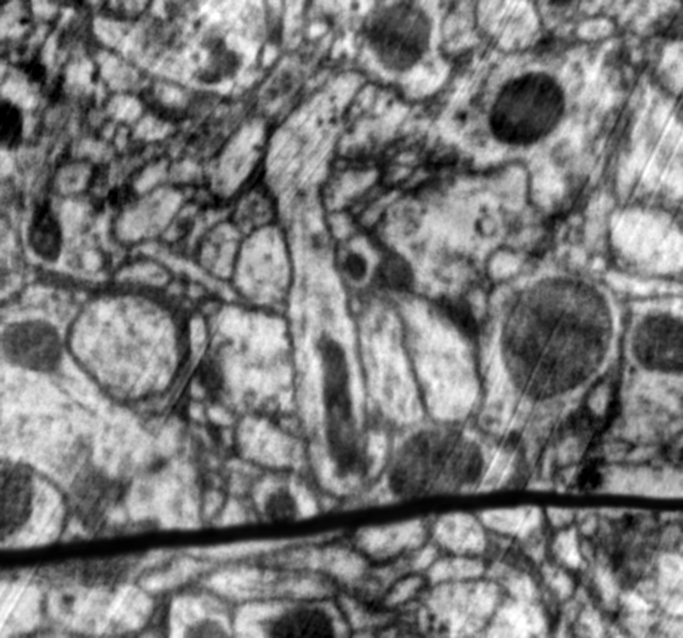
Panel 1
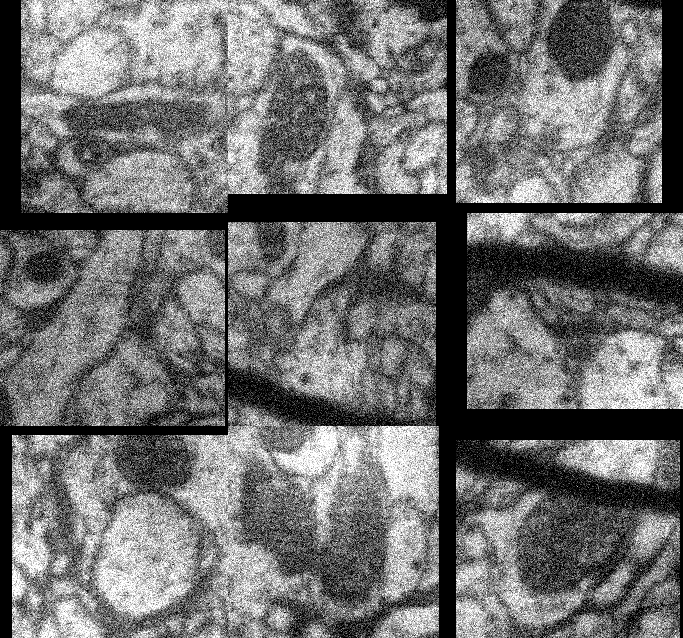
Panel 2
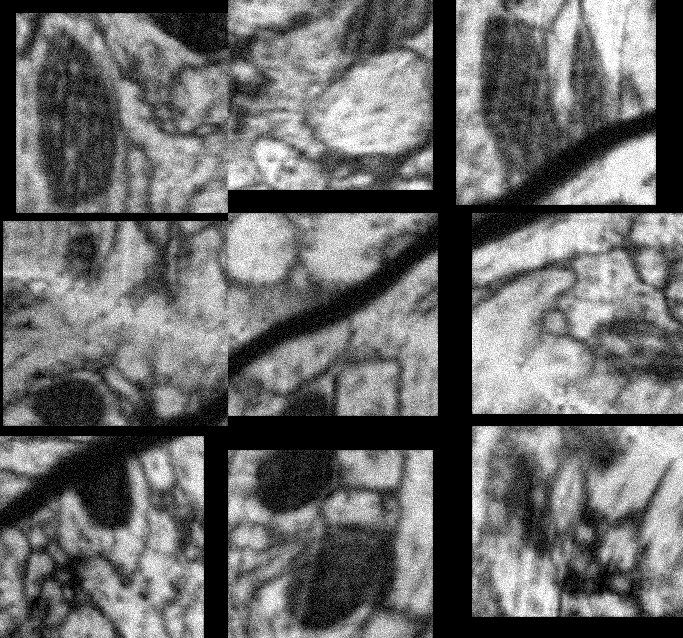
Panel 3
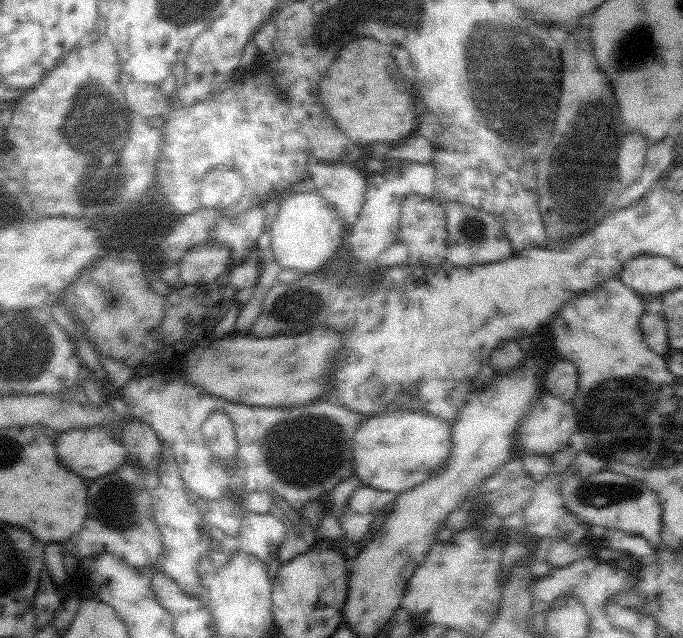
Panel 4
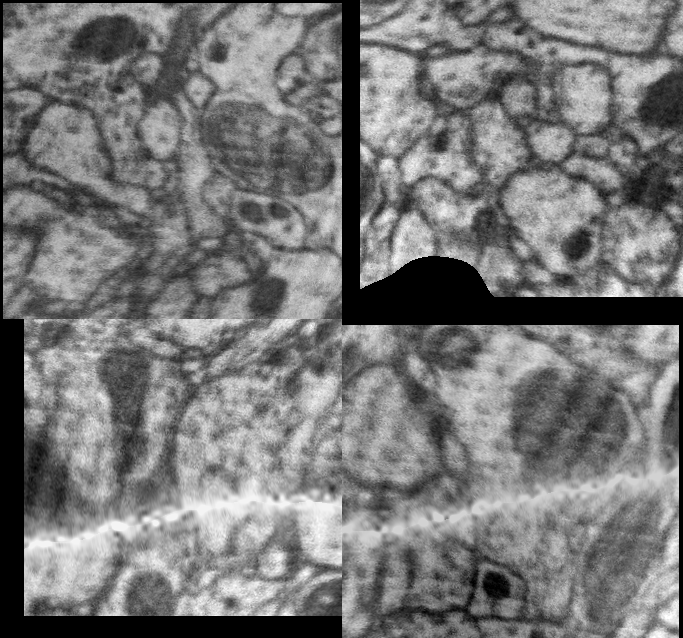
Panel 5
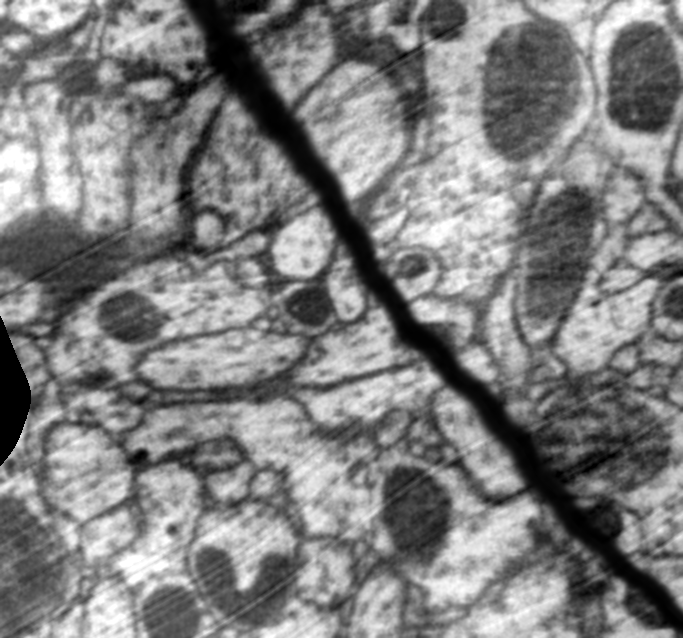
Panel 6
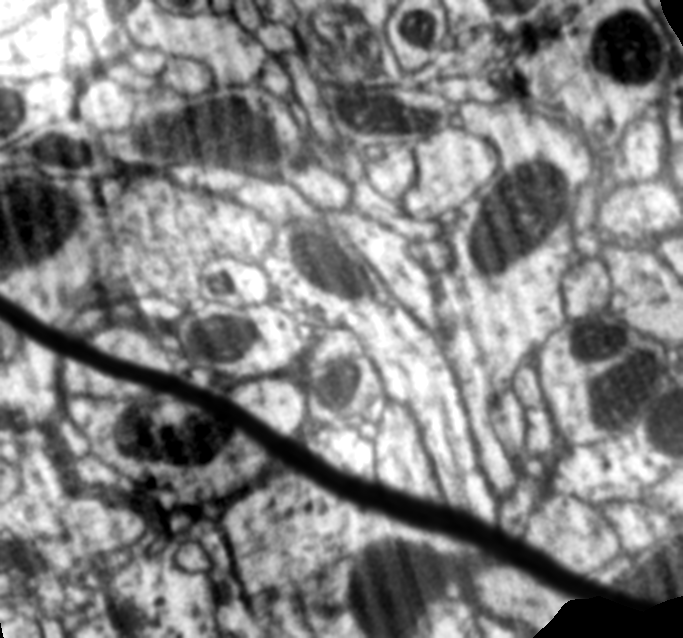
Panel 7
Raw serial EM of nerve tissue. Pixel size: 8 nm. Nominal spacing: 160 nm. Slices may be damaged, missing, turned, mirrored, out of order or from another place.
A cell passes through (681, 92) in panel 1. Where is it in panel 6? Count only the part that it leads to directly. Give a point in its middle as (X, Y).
(109, 632)

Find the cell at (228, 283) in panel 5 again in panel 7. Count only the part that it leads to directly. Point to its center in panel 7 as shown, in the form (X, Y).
(469, 59)

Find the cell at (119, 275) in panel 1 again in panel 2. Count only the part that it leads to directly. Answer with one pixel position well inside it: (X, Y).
(90, 637)

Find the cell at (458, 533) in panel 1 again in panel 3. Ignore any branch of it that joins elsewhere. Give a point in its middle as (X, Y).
(561, 362)

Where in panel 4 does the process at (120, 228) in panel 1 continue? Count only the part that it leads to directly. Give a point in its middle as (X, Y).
(224, 187)

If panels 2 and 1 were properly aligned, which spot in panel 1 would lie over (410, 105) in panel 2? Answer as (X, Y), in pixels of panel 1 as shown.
(136, 171)

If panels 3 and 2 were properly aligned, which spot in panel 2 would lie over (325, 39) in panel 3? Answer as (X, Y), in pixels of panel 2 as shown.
(102, 466)

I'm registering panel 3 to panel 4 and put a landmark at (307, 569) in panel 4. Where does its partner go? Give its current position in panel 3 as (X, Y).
(292, 598)

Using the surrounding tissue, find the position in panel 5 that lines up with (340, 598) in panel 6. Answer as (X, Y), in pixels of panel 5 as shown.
(658, 269)

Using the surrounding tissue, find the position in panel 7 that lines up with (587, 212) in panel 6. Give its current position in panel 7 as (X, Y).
(116, 122)

